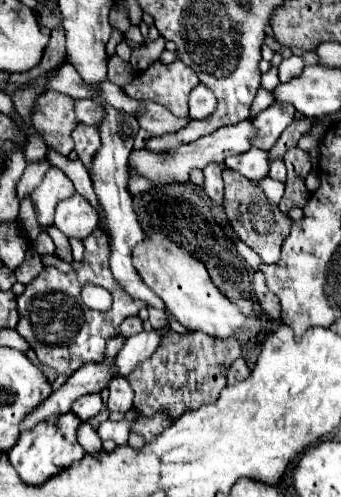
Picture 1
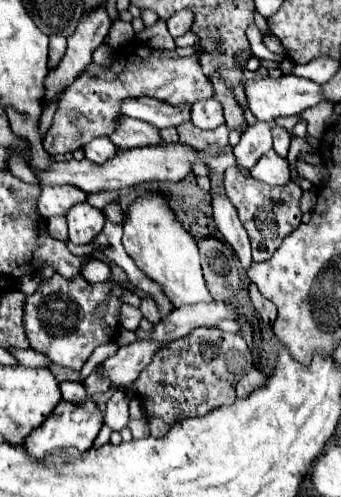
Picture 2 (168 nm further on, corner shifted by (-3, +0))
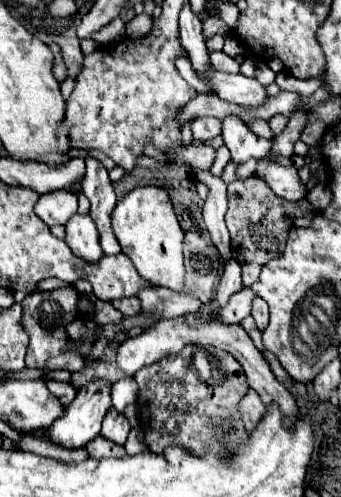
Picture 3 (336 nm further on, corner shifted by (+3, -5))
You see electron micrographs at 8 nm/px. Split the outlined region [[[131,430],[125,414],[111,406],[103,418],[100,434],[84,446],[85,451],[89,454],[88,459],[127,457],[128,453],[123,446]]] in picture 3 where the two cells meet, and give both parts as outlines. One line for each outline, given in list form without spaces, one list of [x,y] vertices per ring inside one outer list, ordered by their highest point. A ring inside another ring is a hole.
[[[111,406],[111,409],[103,418],[100,435],[109,439],[109,441],[113,441],[113,443],[125,445],[131,430],[132,428],[125,414]]]
[[[99,434],[93,441],[89,441],[89,444],[85,445],[84,448],[89,454],[88,459],[101,460],[103,458],[119,459],[127,457],[128,453],[123,446],[113,443],[113,441],[109,441]]]

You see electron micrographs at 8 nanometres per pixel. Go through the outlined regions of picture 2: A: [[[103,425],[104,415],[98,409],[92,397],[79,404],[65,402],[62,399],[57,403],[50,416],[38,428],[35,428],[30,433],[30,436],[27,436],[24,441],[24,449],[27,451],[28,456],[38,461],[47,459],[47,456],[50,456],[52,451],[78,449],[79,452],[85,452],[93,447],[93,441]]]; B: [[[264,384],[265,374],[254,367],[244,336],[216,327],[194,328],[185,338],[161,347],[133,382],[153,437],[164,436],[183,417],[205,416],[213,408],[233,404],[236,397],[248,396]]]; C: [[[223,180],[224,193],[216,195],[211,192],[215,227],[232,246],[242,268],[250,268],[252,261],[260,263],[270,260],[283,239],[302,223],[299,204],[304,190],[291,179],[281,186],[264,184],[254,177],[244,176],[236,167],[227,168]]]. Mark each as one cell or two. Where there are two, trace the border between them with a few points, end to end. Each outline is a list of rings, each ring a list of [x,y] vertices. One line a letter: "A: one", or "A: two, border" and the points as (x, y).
A: one
B: two, border (253, 367), (235, 383), (236, 396)
C: two, border (225, 192), (230, 203), (235, 208), (238, 220), (246, 232), (251, 248), (252, 260)

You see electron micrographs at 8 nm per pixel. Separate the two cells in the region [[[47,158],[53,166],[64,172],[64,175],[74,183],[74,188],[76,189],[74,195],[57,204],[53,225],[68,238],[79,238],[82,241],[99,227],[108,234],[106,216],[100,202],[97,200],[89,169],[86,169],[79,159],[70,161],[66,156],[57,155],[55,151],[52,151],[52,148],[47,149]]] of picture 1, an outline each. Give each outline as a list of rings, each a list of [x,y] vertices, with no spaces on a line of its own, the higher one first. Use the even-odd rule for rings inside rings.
[[[52,148],[47,149],[47,158],[53,166],[64,172],[64,175],[74,183],[76,193],[84,196],[91,206],[97,210],[99,227],[108,234],[106,216],[100,202],[97,200],[89,169],[86,169],[79,159],[70,161],[66,156],[57,155],[55,151],[52,151]]]
[[[75,193],[57,204],[53,225],[68,238],[83,241],[99,228],[99,217],[88,200]]]

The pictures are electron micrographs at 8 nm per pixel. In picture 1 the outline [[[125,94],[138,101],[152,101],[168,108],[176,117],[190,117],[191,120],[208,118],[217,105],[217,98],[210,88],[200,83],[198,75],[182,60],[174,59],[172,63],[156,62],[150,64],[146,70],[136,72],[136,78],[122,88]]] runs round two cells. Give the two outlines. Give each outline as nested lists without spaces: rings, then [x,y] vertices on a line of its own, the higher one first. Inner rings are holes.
[[[159,59],[150,64],[146,70],[137,71],[136,78],[122,90],[135,100],[157,102],[168,108],[176,117],[189,117],[189,94],[199,84],[201,83],[196,72],[183,64],[182,60],[174,59],[172,63],[162,63]]]
[[[199,84],[189,94],[189,117],[191,120],[208,118],[217,105],[217,98],[210,88]]]

